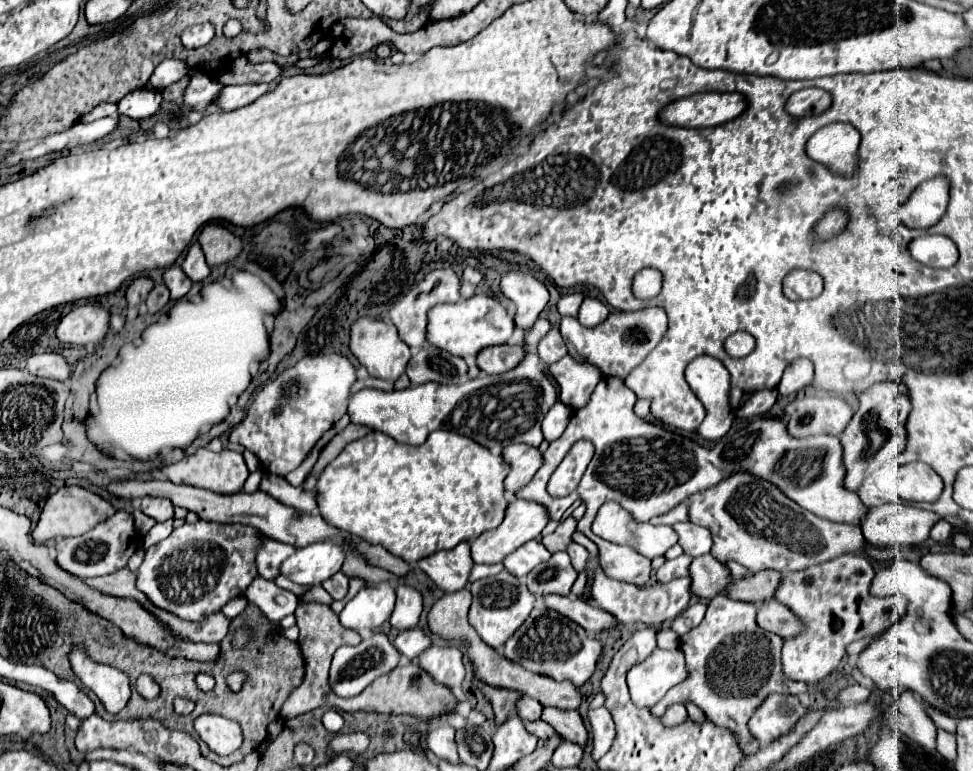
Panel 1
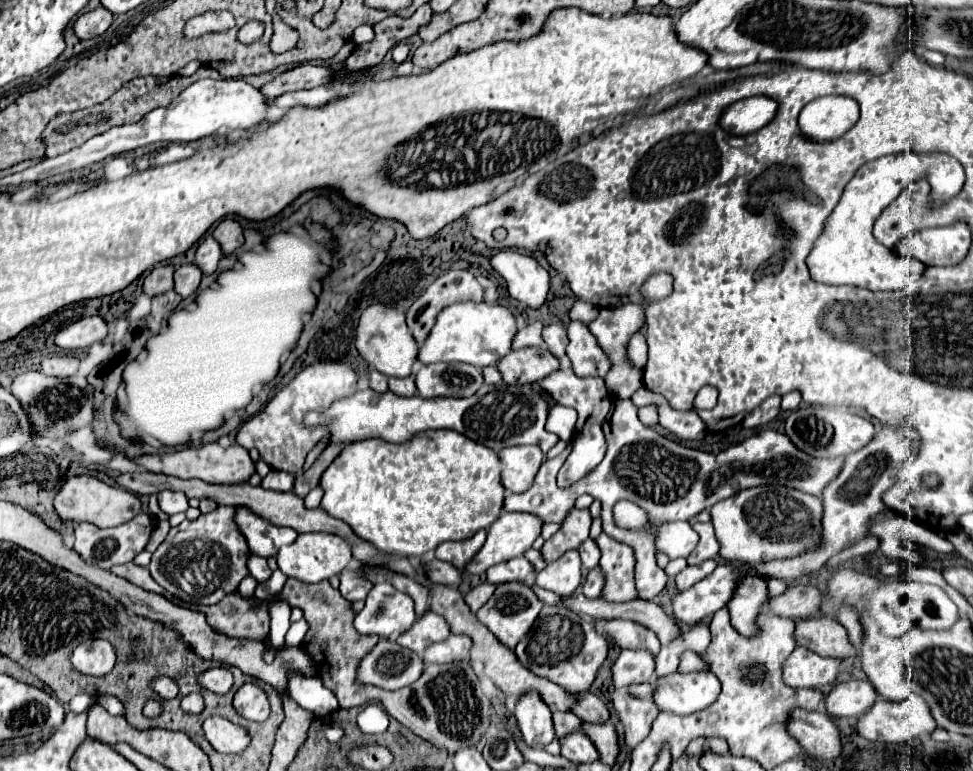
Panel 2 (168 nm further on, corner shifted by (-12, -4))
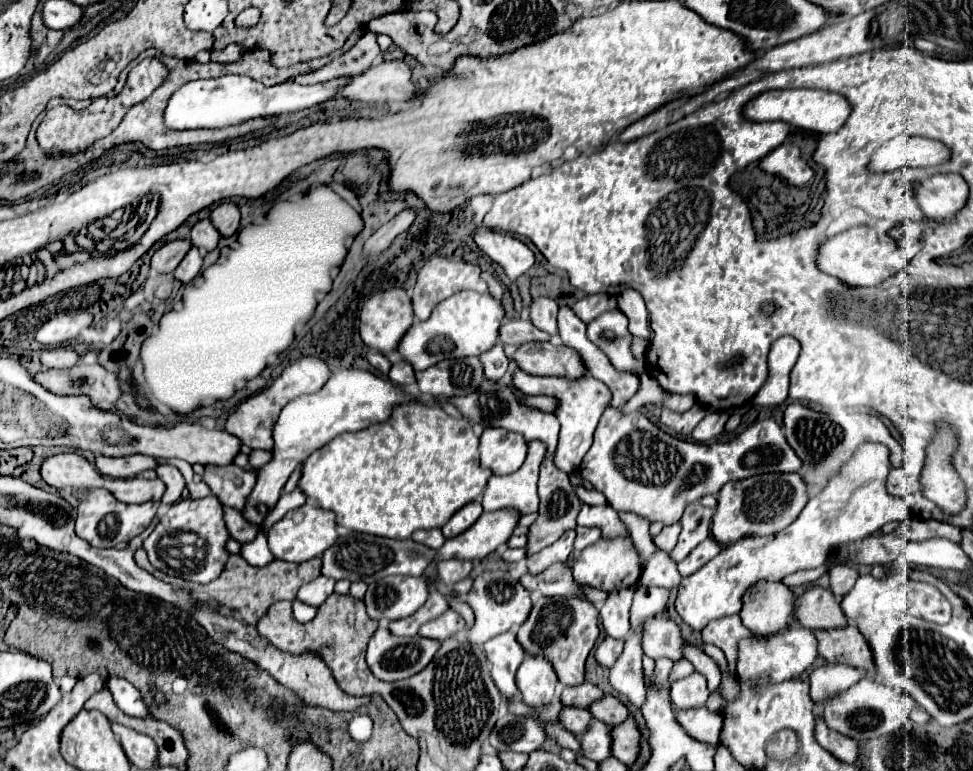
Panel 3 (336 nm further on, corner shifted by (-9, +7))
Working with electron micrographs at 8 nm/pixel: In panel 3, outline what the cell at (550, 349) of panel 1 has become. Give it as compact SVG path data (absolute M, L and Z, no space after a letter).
M537 298L531 304L533 324L537 328L541 328L543 332L547 332L551 336L553 344L561 344L559 342L559 330L557 330L557 312L559 312L559 306L551 298Z

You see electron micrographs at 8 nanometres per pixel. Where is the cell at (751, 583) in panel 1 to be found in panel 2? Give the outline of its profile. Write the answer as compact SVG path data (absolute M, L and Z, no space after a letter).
M812 585L788 587L784 595L770 599L770 611L788 619L808 619L822 613L824 595Z

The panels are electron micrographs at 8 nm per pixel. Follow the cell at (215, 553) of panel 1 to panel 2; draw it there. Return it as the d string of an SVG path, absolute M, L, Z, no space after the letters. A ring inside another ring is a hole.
M218 505L214 511L202 513L194 521L184 519L180 525L172 527L168 537L152 553L148 569L166 591L180 597L184 603L212 605L228 595L228 591L238 589L240 581L248 575L248 551L244 535L240 535L236 523L232 523L232 507ZM206 563L208 571L200 571Z

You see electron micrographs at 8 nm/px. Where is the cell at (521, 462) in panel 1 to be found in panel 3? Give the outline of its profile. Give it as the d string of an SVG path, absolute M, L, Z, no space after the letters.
M485 428L479 444L481 466L489 468L497 476L513 474L527 456L527 442L517 432L503 428Z

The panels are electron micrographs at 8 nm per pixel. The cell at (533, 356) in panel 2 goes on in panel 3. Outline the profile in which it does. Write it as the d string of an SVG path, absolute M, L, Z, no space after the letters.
M523 344L515 350L511 360L527 374L533 376L563 376L581 378L585 376L585 366L579 356L567 346L545 344Z

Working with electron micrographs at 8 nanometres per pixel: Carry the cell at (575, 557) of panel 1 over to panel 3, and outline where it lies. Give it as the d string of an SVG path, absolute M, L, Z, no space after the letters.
M577 526L577 538L575 538L575 552L585 550L589 544L595 544L599 540L601 532L599 528L581 528Z

